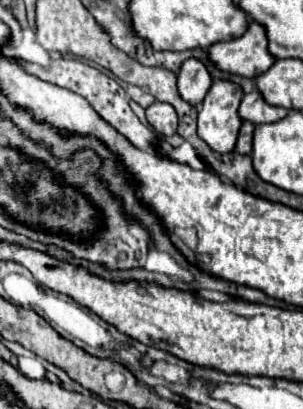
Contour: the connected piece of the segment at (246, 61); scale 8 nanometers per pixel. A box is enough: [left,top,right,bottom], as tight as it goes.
[208,20,274,78]

